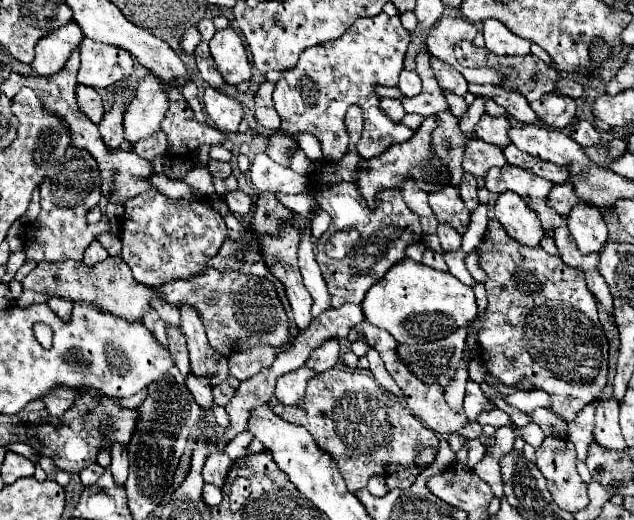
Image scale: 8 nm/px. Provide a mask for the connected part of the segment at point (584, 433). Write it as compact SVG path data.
M588 404L584 408L584 412L580 412L578 420L570 426L568 426L568 438L574 442L576 446L576 452L578 452L578 458L584 462L586 456L588 456L588 448L590 444L594 442L594 436L592 436L592 428L594 428L594 412L596 410L596 404Z

